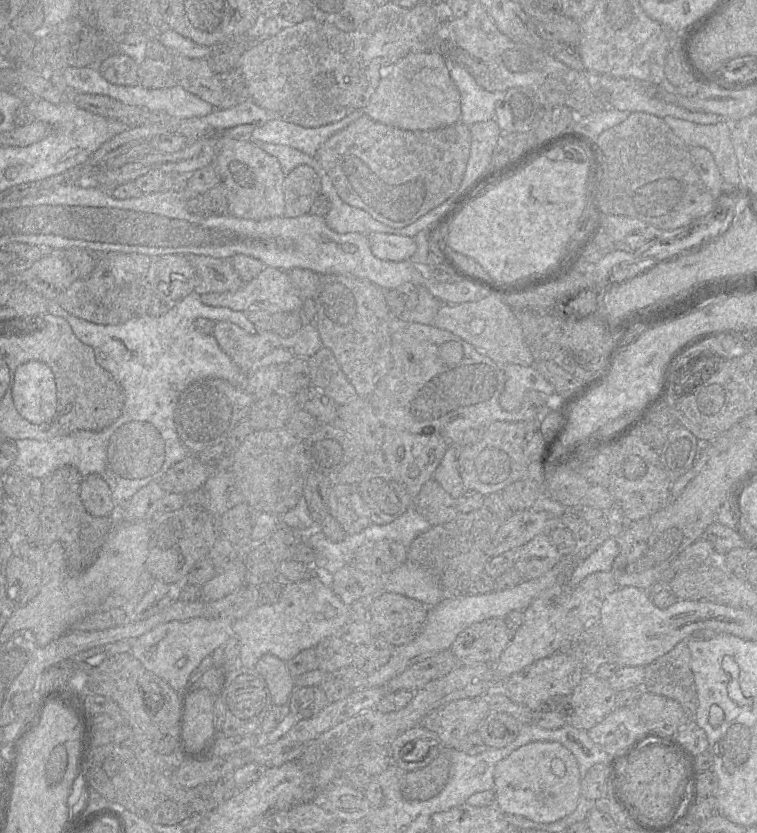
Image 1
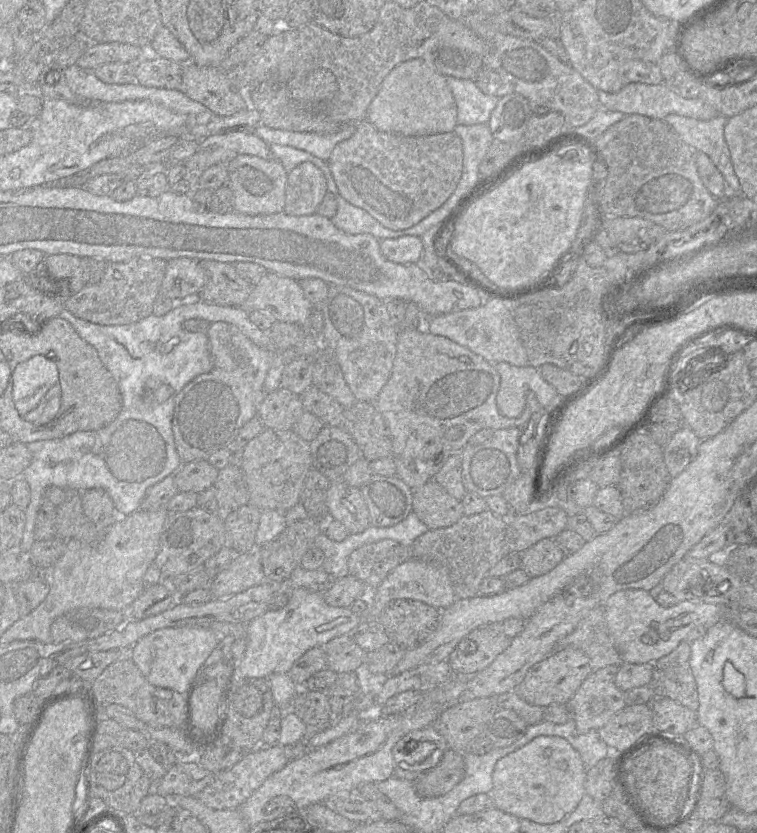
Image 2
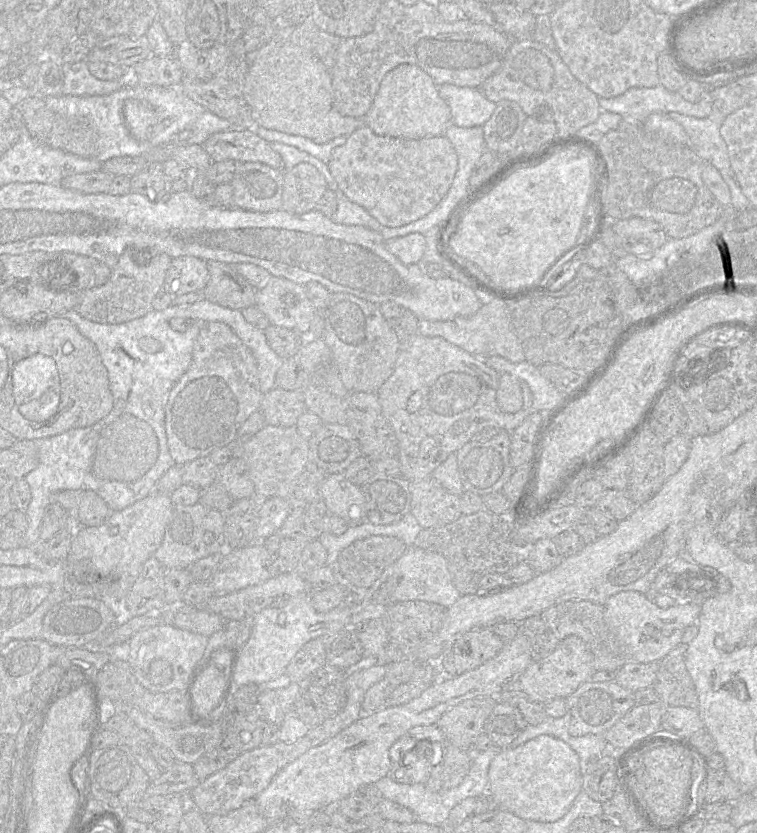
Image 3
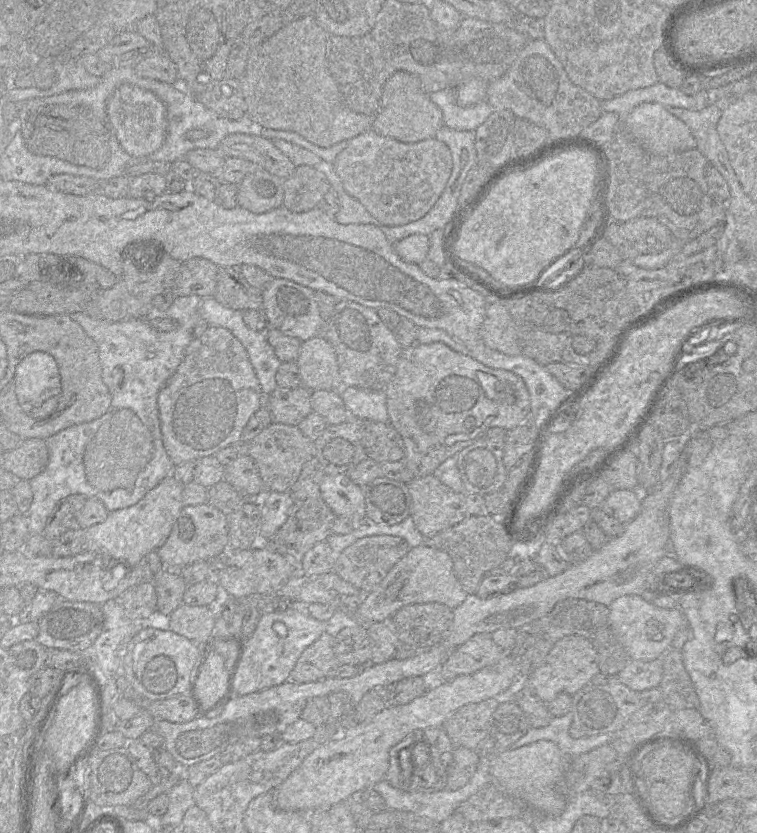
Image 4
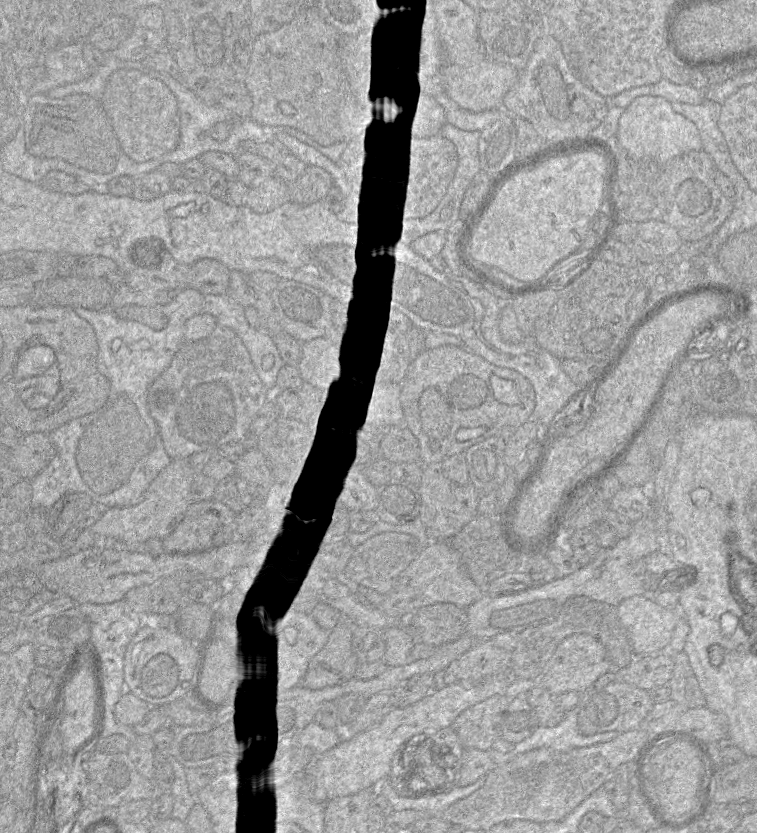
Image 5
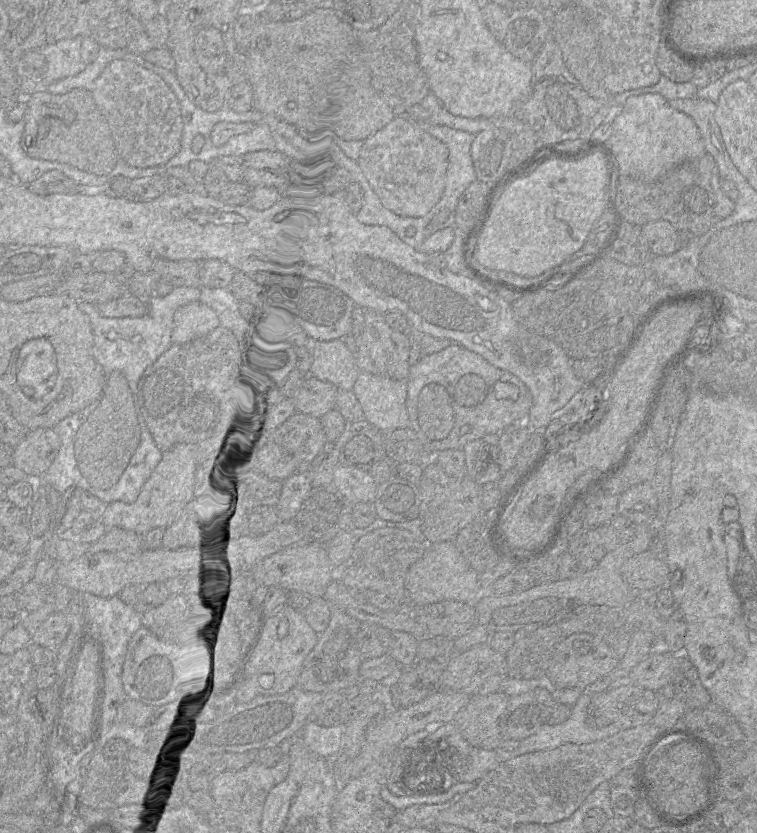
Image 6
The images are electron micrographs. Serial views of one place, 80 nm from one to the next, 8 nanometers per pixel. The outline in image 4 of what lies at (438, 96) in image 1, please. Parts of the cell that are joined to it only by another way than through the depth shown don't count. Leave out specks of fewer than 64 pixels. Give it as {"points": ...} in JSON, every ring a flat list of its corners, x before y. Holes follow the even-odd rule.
{"points":[[406,71,395,72,385,83,379,111,374,115,372,130,400,142,420,142,436,137,444,126,441,109,422,89,420,79]]}

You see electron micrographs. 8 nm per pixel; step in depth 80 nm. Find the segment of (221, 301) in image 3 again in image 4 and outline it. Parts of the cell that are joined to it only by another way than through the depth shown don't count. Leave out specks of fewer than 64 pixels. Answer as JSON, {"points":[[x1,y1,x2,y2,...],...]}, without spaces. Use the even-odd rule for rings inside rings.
{"points":[[219,267,213,295,220,304,234,310,261,310,262,290,251,286,239,268]]}

